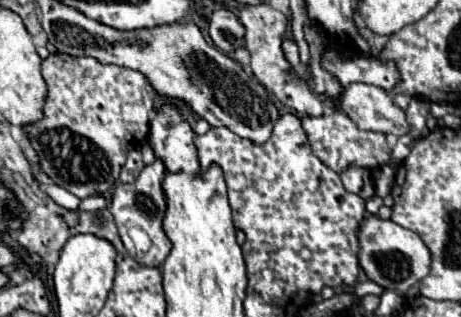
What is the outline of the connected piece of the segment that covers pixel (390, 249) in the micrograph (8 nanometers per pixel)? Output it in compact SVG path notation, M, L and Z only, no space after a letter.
M368 216L358 226L358 264L368 274L368 278L386 290L398 294L408 292L414 284L418 284L430 270L430 252L426 244L418 238L416 232L394 224L392 220L382 220L378 216Z

